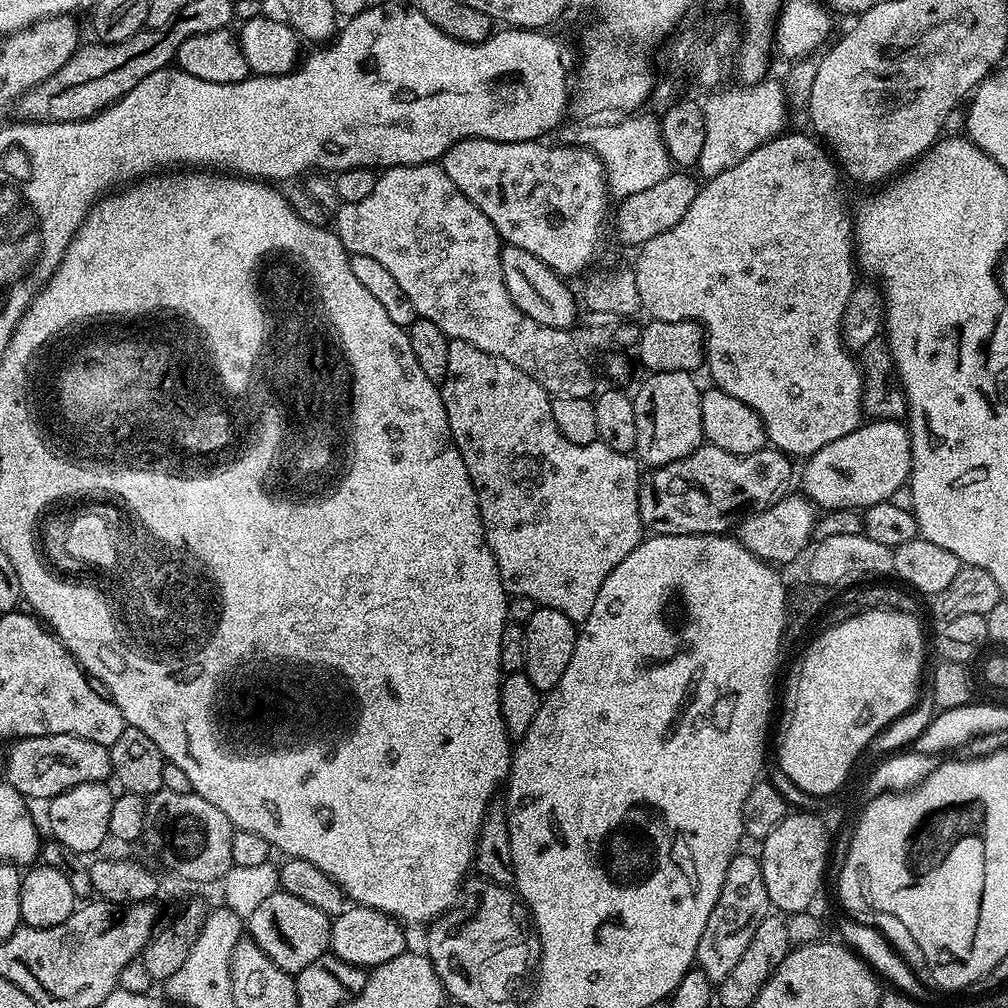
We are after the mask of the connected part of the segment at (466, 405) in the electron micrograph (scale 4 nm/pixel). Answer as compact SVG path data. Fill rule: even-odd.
M449 339L450 355L446 358L446 378L439 385L440 397L446 406L446 414L450 422L450 434L462 454L462 462L466 462L466 470L470 474L470 482L476 491L478 506L480 507L480 521L484 524L484 537L490 546L490 550L496 559L500 585L504 587L508 596L521 596L522 598L534 598L538 606L553 608L566 618L574 622L582 622L594 610L594 602L598 598L598 590L602 590L602 582L610 578L610 570L640 545L646 529L638 514L638 490L642 479L642 468L635 455L610 450L610 446L601 444L587 444L578 446L566 438L554 426L554 414L552 413L552 397L530 374L518 370L506 358L498 358L494 354L486 354L486 350L478 350L478 346L470 346L470 342Z

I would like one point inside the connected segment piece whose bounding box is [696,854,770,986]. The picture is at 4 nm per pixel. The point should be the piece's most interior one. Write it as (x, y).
(743, 903)

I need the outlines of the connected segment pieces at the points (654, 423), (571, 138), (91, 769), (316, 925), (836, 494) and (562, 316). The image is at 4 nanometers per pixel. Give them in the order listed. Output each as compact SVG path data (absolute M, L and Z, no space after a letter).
M654 372L645 375L644 385L632 396L634 422L638 426L638 442L635 455L641 465L649 469L661 468L670 462L678 462L705 443L704 431L700 425L701 385L696 385L696 376L690 372Z
M648 110L621 115L613 124L600 122L565 122L556 129L554 140L557 144L575 144L590 149L602 162L604 173L608 176L608 191L613 197L623 198L650 190L657 182L662 182L674 170L672 159L668 156L662 142L659 119L651 116Z
M70 734L21 736L7 745L8 761L4 764L7 783L29 801L53 800L58 794L83 784L103 784L112 776L112 754L109 748L86 738Z
M283 890L276 891L266 898L252 914L246 918L246 932L283 972L301 972L310 962L322 958L329 951L332 942L332 920L322 910L294 898L294 894Z
M868 420L860 427L846 434L846 438L837 438L822 450L803 461L804 473L799 473L799 491L807 496L813 504L821 509L855 508L863 510L874 506L878 502L886 502L895 497L900 487L909 483L912 474L912 451L910 450L910 434L907 423L899 420Z
M513 244L501 247L500 261L502 262L502 278L506 282L506 290L510 294L510 298L514 298L514 306L518 306L518 310L522 310L522 314L534 318L534 322L542 322L542 326L561 330L568 330L573 327L571 324L576 320L578 296L577 293L575 296L568 289L569 281L565 277L558 275L554 270L550 270L550 266L546 266L546 262L538 262L538 258L534 258L534 254L530 254L526 250L518 250L518 246Z

